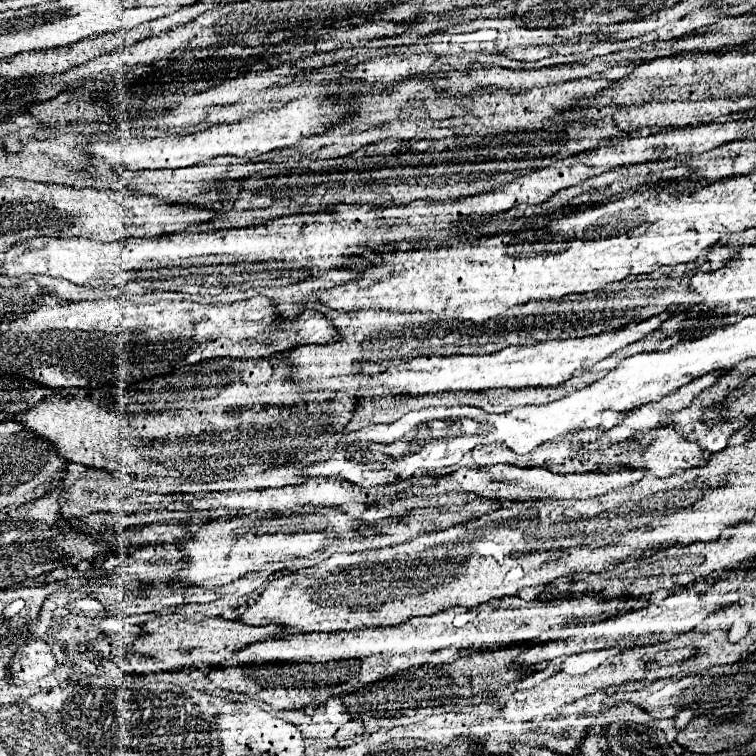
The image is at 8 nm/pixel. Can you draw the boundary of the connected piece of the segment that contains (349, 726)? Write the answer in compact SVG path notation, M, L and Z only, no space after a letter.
M350 720L340 730L337 730L335 734L338 734L338 740L344 740L344 742L352 742L358 736L358 734L365 734L366 730L361 720Z

